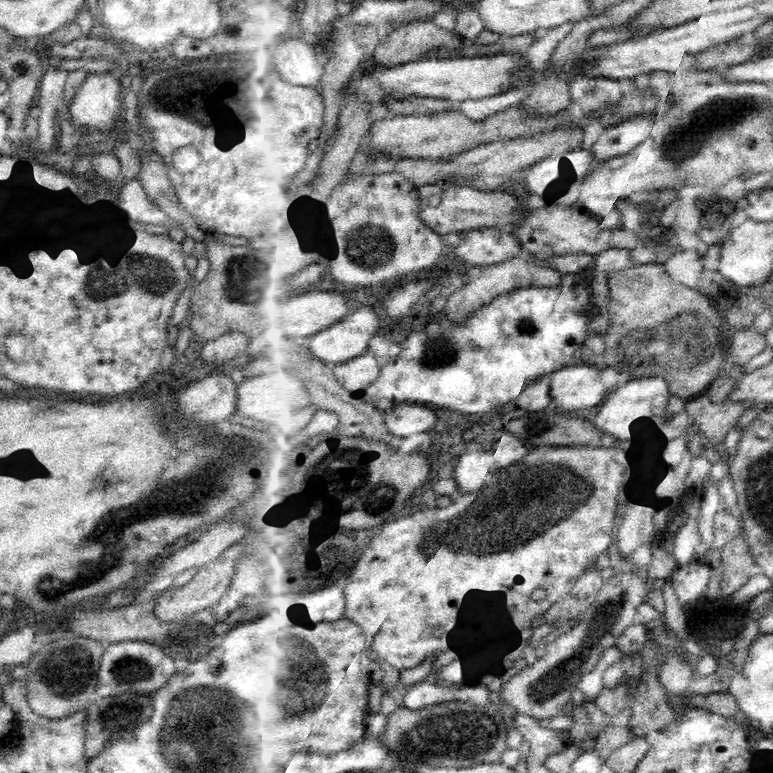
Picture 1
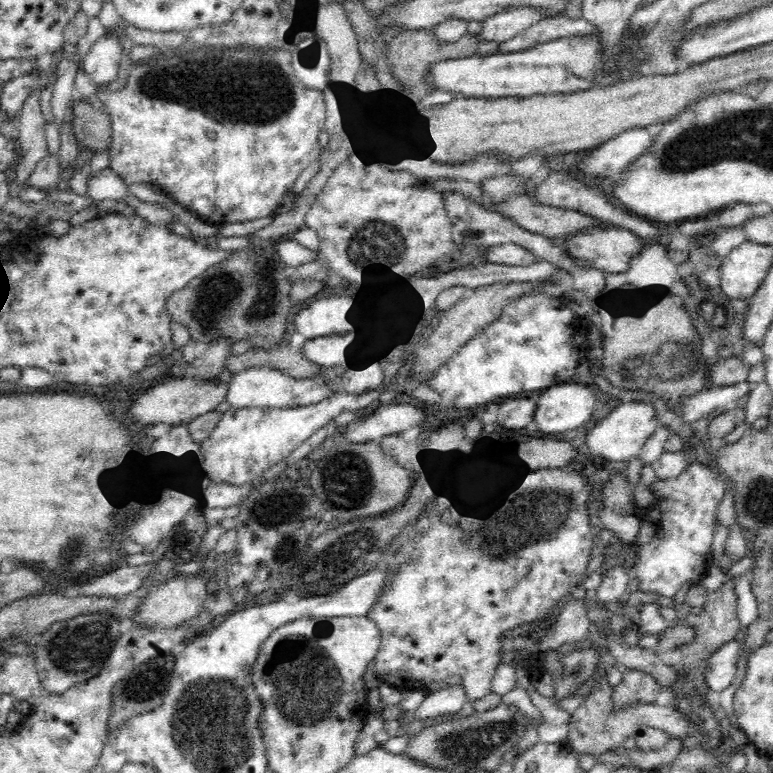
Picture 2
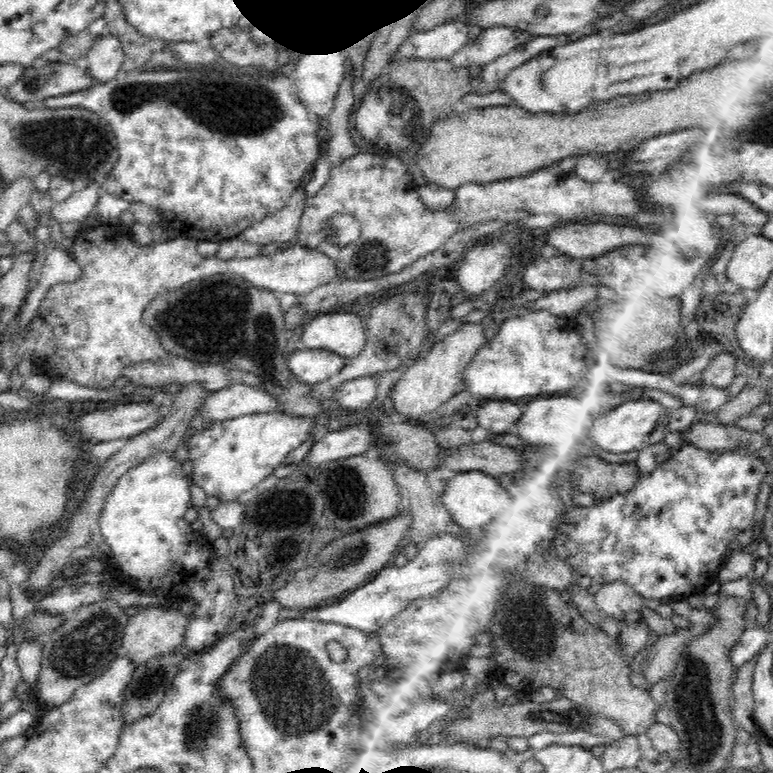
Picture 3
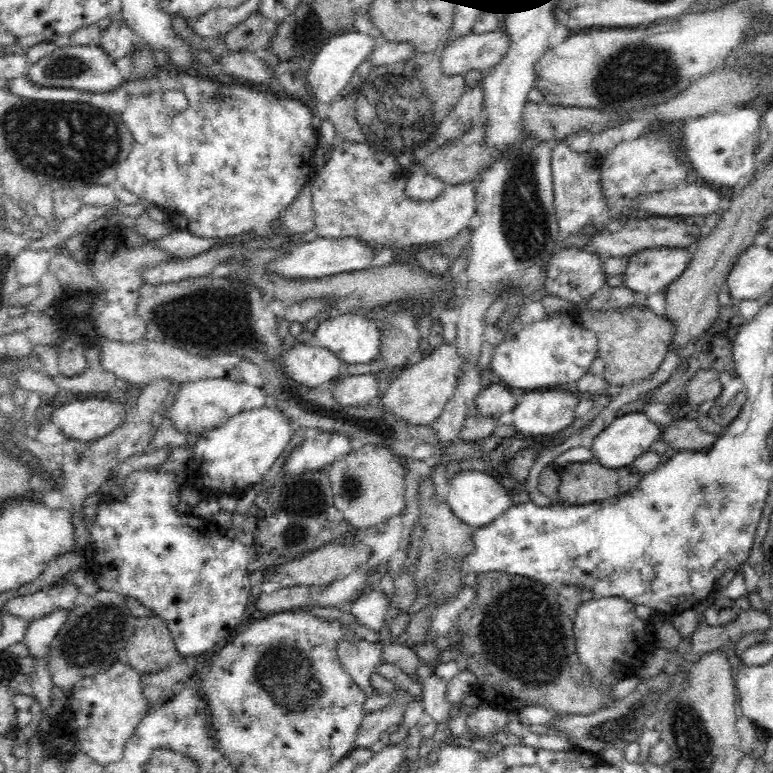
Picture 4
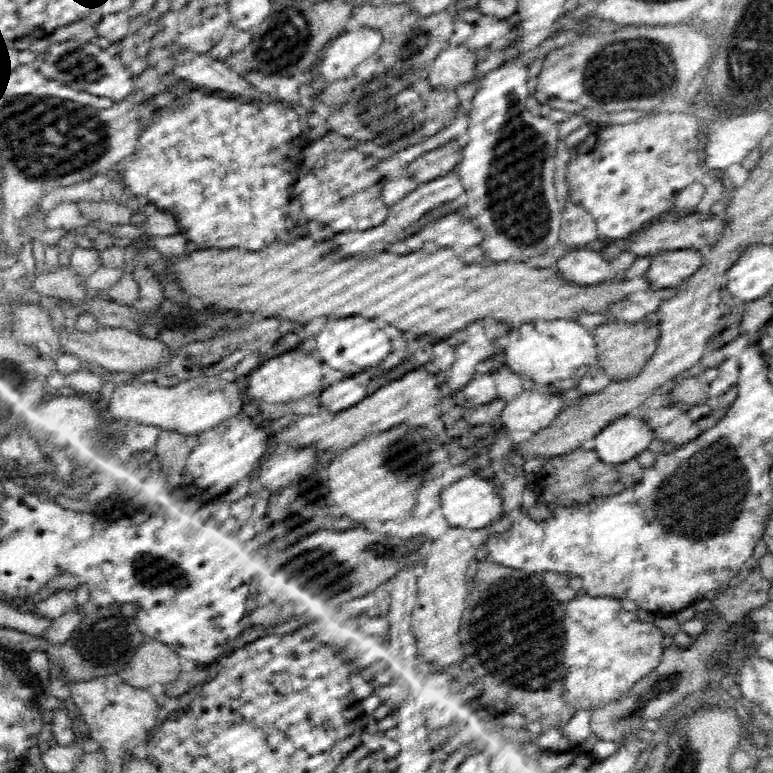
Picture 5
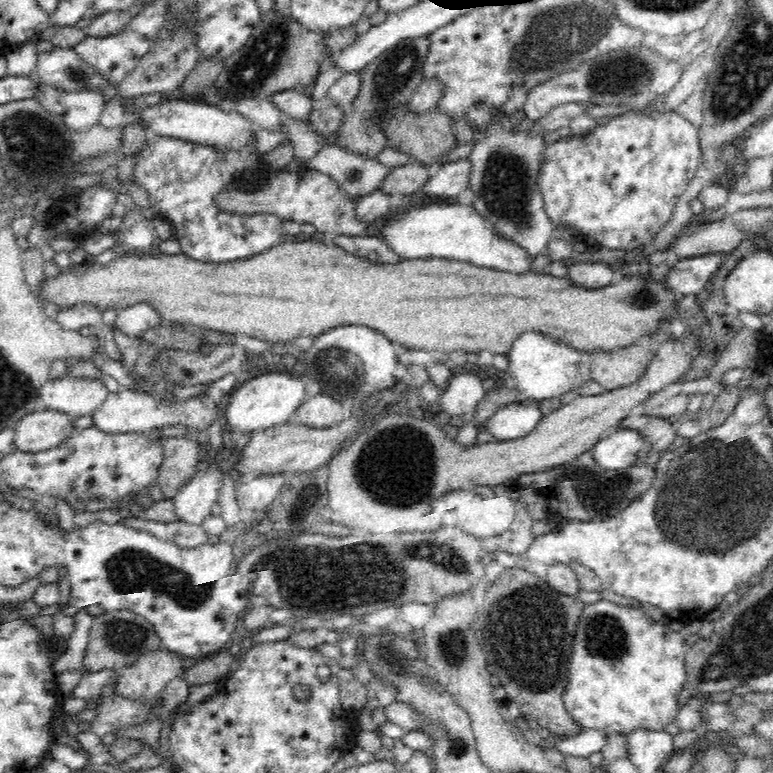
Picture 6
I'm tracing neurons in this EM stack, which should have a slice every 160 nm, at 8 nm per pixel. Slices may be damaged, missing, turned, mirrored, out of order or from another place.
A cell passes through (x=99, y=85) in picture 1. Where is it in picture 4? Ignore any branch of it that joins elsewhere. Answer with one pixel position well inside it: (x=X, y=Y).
(x=118, y=39)

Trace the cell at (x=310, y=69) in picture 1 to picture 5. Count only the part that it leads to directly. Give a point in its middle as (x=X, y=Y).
(x=341, y=58)

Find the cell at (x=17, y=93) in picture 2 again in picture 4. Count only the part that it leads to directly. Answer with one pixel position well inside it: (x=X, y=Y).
(x=90, y=69)

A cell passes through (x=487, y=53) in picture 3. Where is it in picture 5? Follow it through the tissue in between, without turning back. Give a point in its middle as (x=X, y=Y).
(x=454, y=66)

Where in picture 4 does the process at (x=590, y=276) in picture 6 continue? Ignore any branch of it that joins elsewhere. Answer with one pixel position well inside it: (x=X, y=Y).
(x=574, y=274)

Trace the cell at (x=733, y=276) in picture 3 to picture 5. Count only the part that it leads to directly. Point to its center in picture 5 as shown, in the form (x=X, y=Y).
(x=759, y=272)

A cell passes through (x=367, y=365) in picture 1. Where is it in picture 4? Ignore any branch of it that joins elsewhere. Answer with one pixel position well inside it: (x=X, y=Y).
(x=355, y=391)

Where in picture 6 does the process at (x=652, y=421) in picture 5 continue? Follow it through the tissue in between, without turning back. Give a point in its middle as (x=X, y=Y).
(x=662, y=435)

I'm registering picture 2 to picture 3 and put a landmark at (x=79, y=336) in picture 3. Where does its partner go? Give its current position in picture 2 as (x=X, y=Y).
(x=84, y=328)

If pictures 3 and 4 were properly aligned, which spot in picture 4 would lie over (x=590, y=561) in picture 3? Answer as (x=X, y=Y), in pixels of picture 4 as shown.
(x=585, y=569)

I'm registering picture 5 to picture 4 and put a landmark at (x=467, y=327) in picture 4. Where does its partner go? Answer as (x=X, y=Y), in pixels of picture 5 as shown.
(x=462, y=323)

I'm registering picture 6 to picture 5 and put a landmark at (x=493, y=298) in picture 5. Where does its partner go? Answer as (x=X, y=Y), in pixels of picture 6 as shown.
(x=487, y=305)

